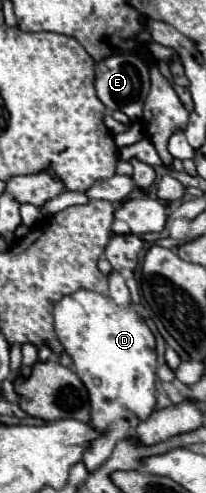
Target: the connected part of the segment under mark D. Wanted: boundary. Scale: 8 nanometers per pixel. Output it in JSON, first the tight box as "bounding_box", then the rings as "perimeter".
{"bounding_box":[55,290,157,470],"perimeter":[[[77,290],[55,304],[55,334],[63,350],[73,360],[73,370],[87,386],[91,402],[91,426],[107,430],[103,438],[95,438],[83,454],[87,470],[101,466],[113,446],[131,436],[131,422],[135,418],[147,418],[155,412],[155,378],[157,378],[157,354],[155,336],[141,312],[131,304],[127,310],[119,310],[109,296],[95,294],[91,290]]]}

